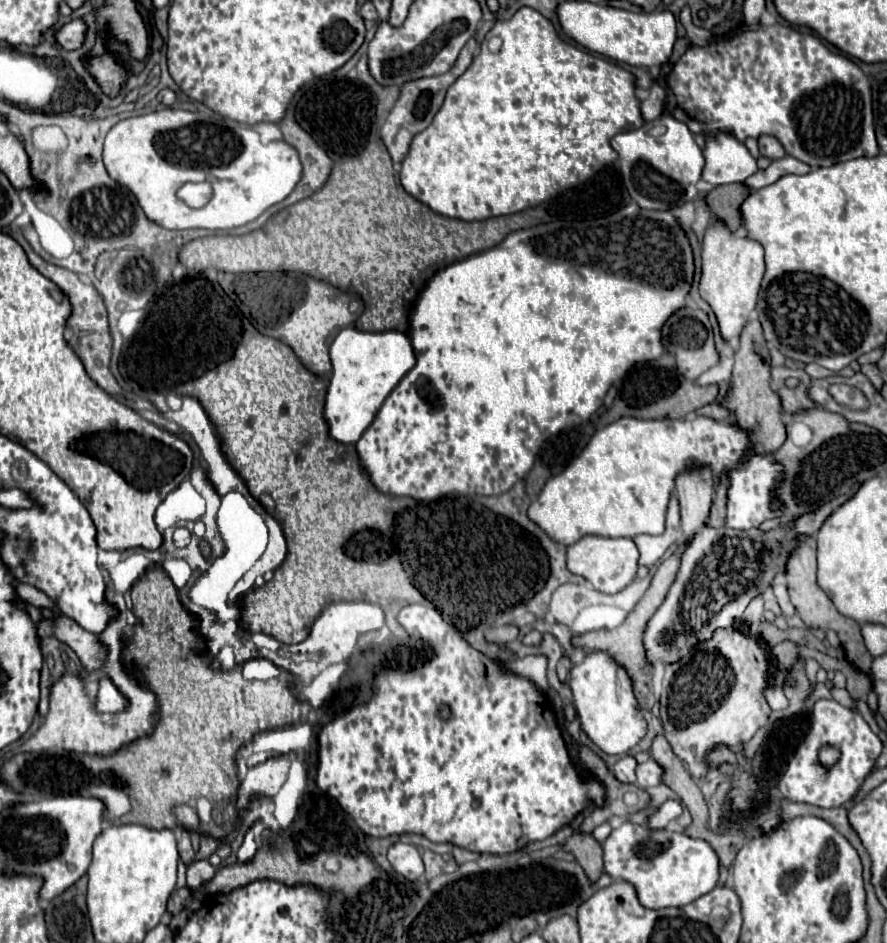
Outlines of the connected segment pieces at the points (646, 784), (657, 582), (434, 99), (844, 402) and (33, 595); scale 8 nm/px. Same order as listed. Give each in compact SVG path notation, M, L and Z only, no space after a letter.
M649 758L647 762L639 764L637 766L637 784L641 788L651 788L651 786L657 786L663 778L663 766L659 766L653 758Z
M679 546L677 552L673 552L667 560L661 562L661 566L657 568L657 572L655 572L655 576L653 576L653 580L651 580L649 590L645 592L645 596L639 600L639 604L633 608L633 612L627 616L627 620L625 620L621 626L617 626L617 628L613 628L613 630L587 632L587 634L583 634L583 636L573 638L573 644L575 644L575 646L585 646L587 650L605 650L605 652L609 652L609 654L617 660L617 664L621 664L621 666L629 672L629 676L631 676L631 680L633 680L635 696L637 696L641 708L651 708L651 706L655 704L653 688L651 688L653 666L645 660L643 634L645 634L645 628L647 628L649 618L651 618L653 612L663 604L663 600L665 600L665 596L667 596L667 592L669 592L669 588L671 588L671 584L673 584L673 580L675 580L675 576L677 576L677 568L679 568L679 564L681 564L681 552L683 552L683 548L685 548L685 546Z
M471 38L471 40L465 44L465 48L461 50L457 62L453 64L453 68L451 68L449 72L445 72L445 74L441 74L441 76L421 78L421 80L415 80L415 82L405 84L405 86L401 88L401 96L399 96L399 100L395 102L393 110L389 112L385 124L381 126L381 132L379 132L383 144L387 146L387 150L389 150L389 154L391 154L391 160L393 160L395 170L399 170L401 160L405 158L405 154L407 154L407 150L409 150L409 144L411 144L413 136L419 134L421 130L425 130L425 128L431 124L433 116L439 112L447 88L449 88L449 86L451 86L451 84L453 84L453 82L455 82L455 80L457 80L457 78L469 68L475 50L477 50L477 42Z
M833 384L833 386L829 386L829 394L841 406L847 406L847 408L853 408L853 410L865 410L869 406L869 400L863 396L863 392L853 388L853 386L847 386L847 384Z
M19 582L19 584L15 584L15 594L17 594L21 600L25 600L27 604L33 604L33 606L37 606L37 608L49 608L49 610L53 610L55 614L59 614L59 612L55 610L55 604L53 604L41 590L37 590L35 586L29 586L29 584Z

